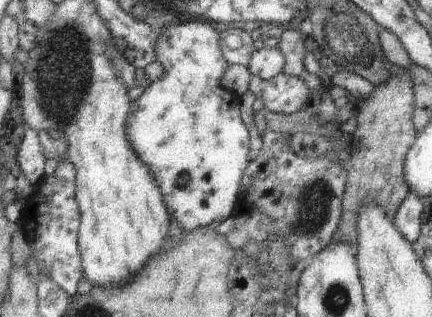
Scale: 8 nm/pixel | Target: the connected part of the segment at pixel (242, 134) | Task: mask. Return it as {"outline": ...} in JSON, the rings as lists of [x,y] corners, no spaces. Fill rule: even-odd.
{"outline":[[[177,18],[169,27],[162,29],[162,33],[158,35],[158,41],[156,41],[156,57],[158,62],[164,67],[164,77],[158,79],[156,83],[151,83],[150,87],[147,87],[143,94],[134,101],[133,111],[130,114],[129,119],[129,133],[130,143],[134,143],[134,151],[138,151],[138,155],[142,157],[150,165],[150,169],[154,171],[154,177],[158,179],[158,187],[162,187],[163,200],[166,203],[169,215],[186,231],[194,231],[198,227],[206,227],[214,223],[214,221],[226,221],[230,219],[230,215],[234,213],[234,207],[238,203],[238,193],[241,193],[242,179],[246,174],[246,169],[250,166],[250,131],[246,127],[246,123],[242,121],[240,117],[240,105],[238,103],[238,97],[233,93],[225,89],[221,85],[222,77],[226,74],[226,69],[229,67],[229,61],[225,59],[224,53],[221,49],[222,38],[221,31],[216,29],[216,26],[210,22],[202,21],[188,21],[185,18]]]}

